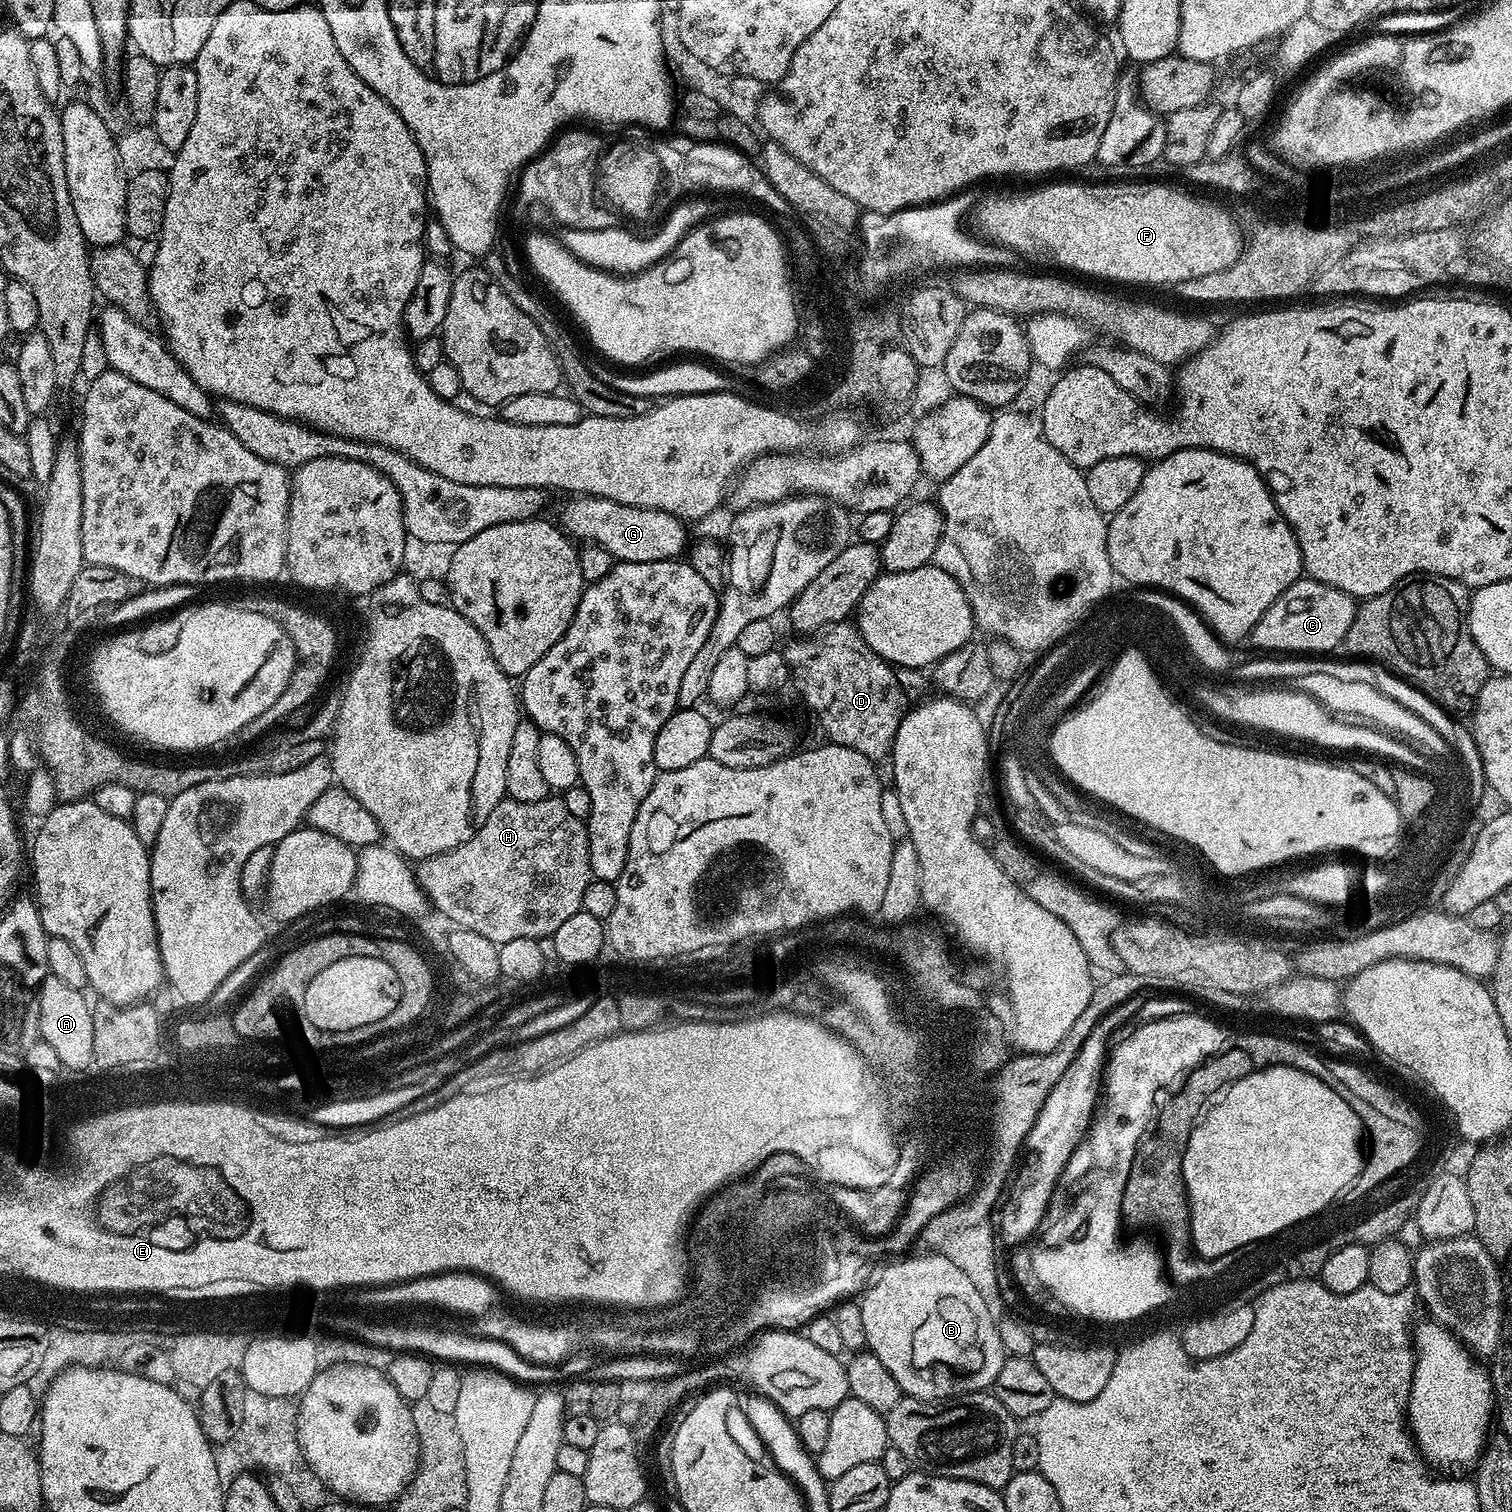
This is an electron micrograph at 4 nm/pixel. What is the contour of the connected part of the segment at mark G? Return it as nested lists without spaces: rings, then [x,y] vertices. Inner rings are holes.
[[[576,494],[565,500],[568,501],[560,508],[559,527],[573,541],[604,548],[612,555],[613,561],[662,562],[679,557],[689,547],[685,521],[674,514],[649,508],[631,508],[601,496]]]

